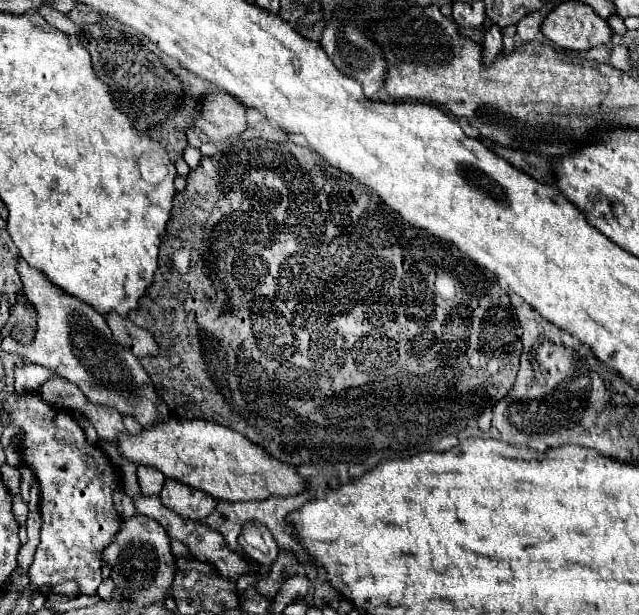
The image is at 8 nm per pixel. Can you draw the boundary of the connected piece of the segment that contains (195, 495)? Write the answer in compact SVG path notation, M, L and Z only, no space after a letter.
M176 479L164 481L164 487L160 491L160 499L168 509L172 509L180 517L192 519L192 521L206 519L218 503L208 493L198 491L198 489L190 489L188 485L184 485Z

